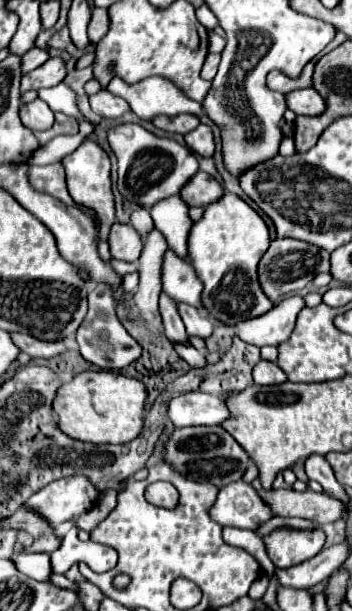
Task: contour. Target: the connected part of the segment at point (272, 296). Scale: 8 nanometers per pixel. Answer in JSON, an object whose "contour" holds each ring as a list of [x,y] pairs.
{"contour":[[[275,238],[269,244],[269,250],[265,252],[265,256],[261,258],[259,268],[257,268],[261,288],[271,302],[279,302],[285,294],[305,288],[319,272],[329,272],[329,252],[325,252],[313,244],[293,240],[293,238]]]}

